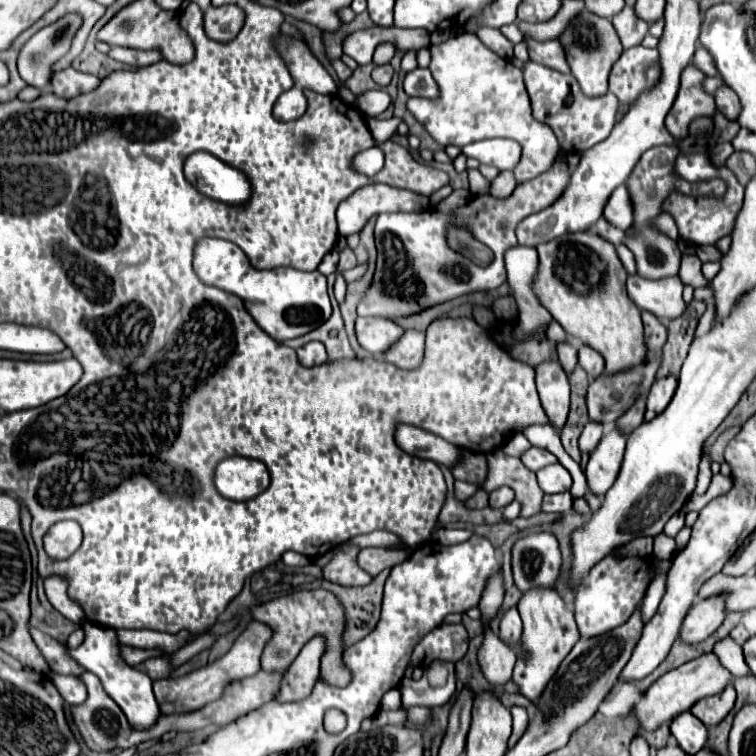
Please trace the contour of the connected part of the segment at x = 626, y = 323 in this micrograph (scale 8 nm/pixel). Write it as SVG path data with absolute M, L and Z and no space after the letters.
M592 230L566 234L536 246L540 270L536 292L552 318L574 338L598 348L606 360L606 372L614 374L646 360L640 310L626 294L626 270L614 244Z

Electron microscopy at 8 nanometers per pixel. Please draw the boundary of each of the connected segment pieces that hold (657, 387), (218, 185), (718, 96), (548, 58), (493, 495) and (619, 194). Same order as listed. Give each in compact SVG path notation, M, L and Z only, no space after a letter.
M668 376L668 378L660 378L652 384L650 394L648 394L648 404L646 404L646 422L650 422L652 418L656 418L660 412L664 412L664 408L670 404L674 390L676 390L676 376Z
M206 152L190 154L184 174L200 194L228 206L244 206L252 196L252 184L242 170Z
M720 86L716 92L714 92L714 102L716 102L716 108L728 118L728 120L734 120L734 116L738 116L738 96L732 88L728 86Z
M526 38L524 40L526 46L528 46L528 54L534 62L538 64L548 64L550 68L558 70L558 72L570 72L568 70L568 64L566 64L566 58L564 58L564 52L562 52L562 46L558 40L534 40L534 38Z
M502 486L494 490L494 492L490 492L490 506L492 508L504 508L514 496L510 496L508 492L512 492L512 488L507 486Z
M626 184L618 186L612 192L604 208L604 218L622 230L628 230L634 224L634 208L632 208L632 200Z

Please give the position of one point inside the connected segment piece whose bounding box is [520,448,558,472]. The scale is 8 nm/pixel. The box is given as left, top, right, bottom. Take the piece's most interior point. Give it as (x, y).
(536, 458)

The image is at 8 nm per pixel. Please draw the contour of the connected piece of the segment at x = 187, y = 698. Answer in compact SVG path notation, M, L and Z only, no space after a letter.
M252 622L234 642L234 646L224 654L222 658L182 676L182 678L166 678L166 680L154 680L154 694L160 706L162 714L186 714L186 712L196 712L204 708L206 704L218 700L224 694L224 688L232 682L250 678L258 674L260 670L260 656L266 648L266 644L272 638L272 628L264 622Z

